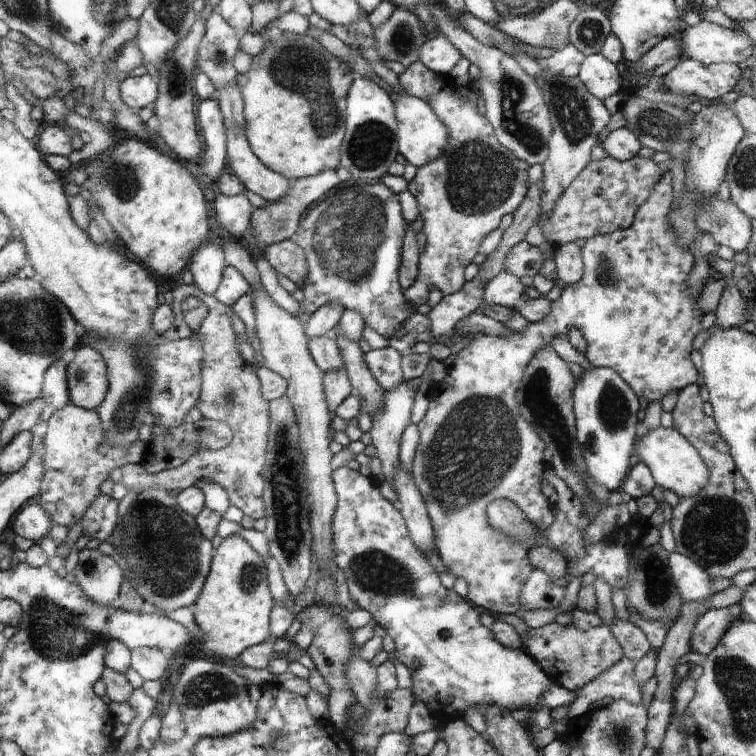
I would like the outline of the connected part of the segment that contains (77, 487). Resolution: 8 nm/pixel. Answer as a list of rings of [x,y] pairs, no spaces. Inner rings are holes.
[[[73,403],[64,409],[56,411],[49,420],[47,433],[47,456],[45,468],[47,470],[43,479],[41,499],[44,502],[54,503],[58,511],[51,520],[55,525],[70,528],[80,523],[87,509],[98,498],[100,484],[109,478],[109,474],[116,467],[127,463],[142,463],[145,442],[137,439],[127,449],[111,451],[103,447],[103,431],[100,425],[99,414],[95,410],[81,408]],[[119,455],[120,466],[115,461]]]

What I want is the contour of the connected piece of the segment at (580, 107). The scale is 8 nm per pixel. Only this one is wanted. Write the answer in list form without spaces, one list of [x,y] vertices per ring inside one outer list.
[[[542,69],[540,76],[532,78],[542,92],[544,103],[549,111],[549,122],[552,126],[551,136],[547,141],[548,157],[541,165],[544,174],[541,219],[547,219],[556,200],[591,162],[592,147],[600,142],[598,140],[599,133],[608,125],[611,114],[603,102],[590,94],[584,84],[581,84],[578,76],[554,75],[547,69]]]

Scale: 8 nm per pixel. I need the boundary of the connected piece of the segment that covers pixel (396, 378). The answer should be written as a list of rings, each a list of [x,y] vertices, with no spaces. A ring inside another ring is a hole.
[[[391,347],[368,350],[364,356],[367,368],[384,391],[397,388],[403,380],[401,356]]]

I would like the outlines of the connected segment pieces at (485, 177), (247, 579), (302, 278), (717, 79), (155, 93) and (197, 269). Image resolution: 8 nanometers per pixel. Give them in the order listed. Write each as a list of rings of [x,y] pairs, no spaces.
[[[415,61],[399,75],[400,85],[408,95],[426,101],[434,109],[440,120],[444,121],[450,130],[450,142],[438,159],[432,160],[422,167],[408,184],[408,191],[418,203],[420,216],[424,227],[422,232],[426,237],[426,248],[419,254],[419,272],[416,284],[408,288],[408,303],[424,304],[428,298],[428,290],[436,288],[443,296],[458,292],[464,285],[464,268],[476,256],[476,250],[481,241],[498,229],[498,222],[504,214],[514,213],[527,197],[530,187],[528,172],[530,165],[516,157],[506,146],[498,140],[498,134],[487,117],[478,110],[477,102],[464,97],[460,87],[448,77],[440,76],[428,69],[426,65]]]
[[[240,535],[222,540],[216,560],[212,560],[212,576],[208,576],[202,595],[192,608],[196,622],[204,632],[204,652],[228,661],[242,650],[266,642],[270,636],[268,616],[274,606],[266,580],[265,560]]]
[[[291,238],[260,251],[279,274],[290,279],[296,287],[303,287],[307,278],[305,248],[297,246]]]
[[[682,58],[663,80],[672,93],[716,101],[722,94],[734,90],[740,80],[740,68],[736,63],[702,65],[699,61]]]
[[[148,73],[136,78],[120,81],[119,92],[122,101],[132,109],[138,110],[156,104],[159,99],[159,82]]]
[[[204,244],[195,253],[189,270],[194,275],[195,286],[206,295],[214,295],[226,266],[223,250],[214,244]]]

